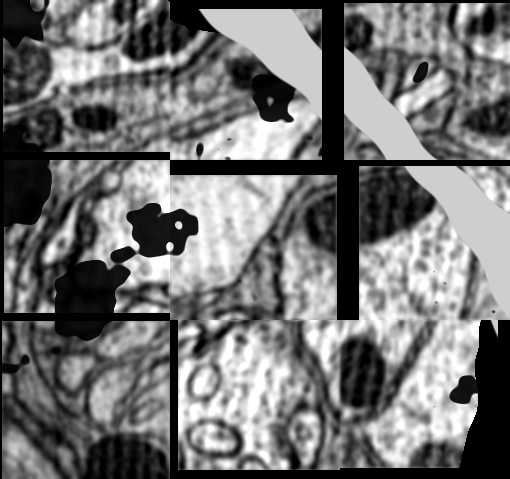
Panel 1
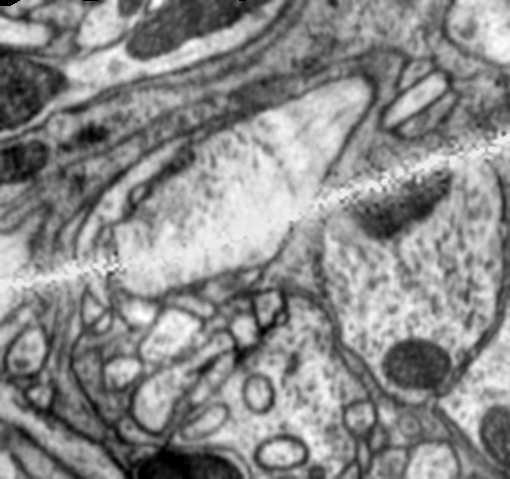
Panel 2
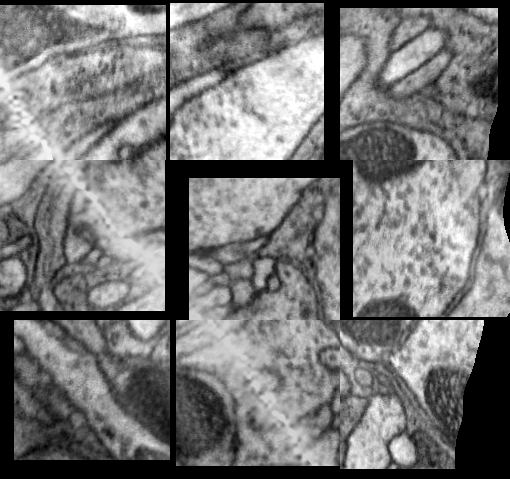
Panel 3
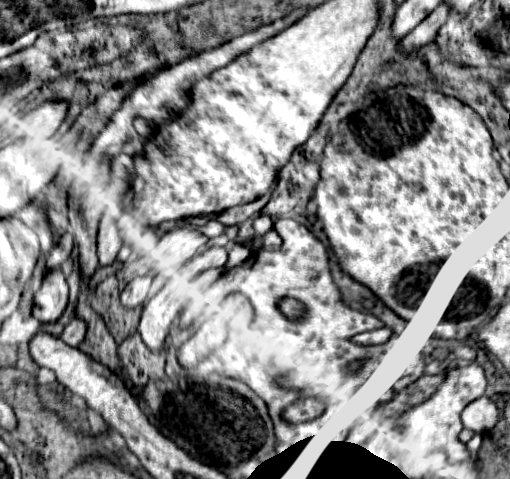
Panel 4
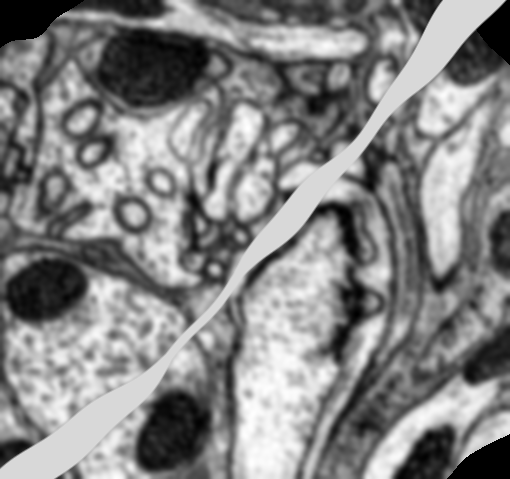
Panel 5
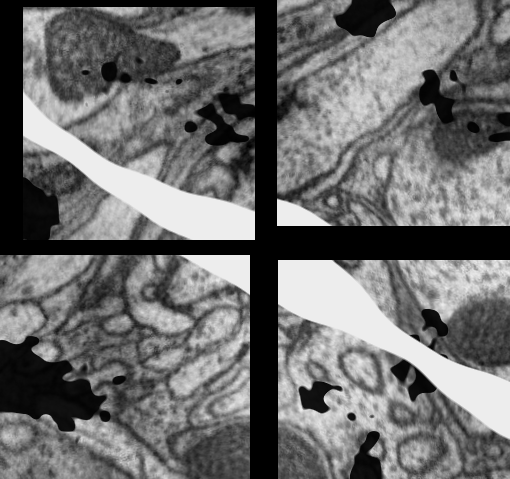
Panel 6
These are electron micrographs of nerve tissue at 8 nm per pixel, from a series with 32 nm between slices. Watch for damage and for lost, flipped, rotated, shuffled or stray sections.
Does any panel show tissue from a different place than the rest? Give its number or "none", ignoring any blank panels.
none

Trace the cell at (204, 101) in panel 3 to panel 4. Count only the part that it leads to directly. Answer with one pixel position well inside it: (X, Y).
(228, 159)

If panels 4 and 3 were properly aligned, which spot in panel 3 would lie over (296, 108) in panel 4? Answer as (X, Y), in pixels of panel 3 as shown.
(275, 133)

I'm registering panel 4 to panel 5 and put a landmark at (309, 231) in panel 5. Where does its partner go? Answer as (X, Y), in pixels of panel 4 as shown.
(164, 214)

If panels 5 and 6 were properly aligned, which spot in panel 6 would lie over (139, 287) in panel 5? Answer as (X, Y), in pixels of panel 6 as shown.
(407, 285)

